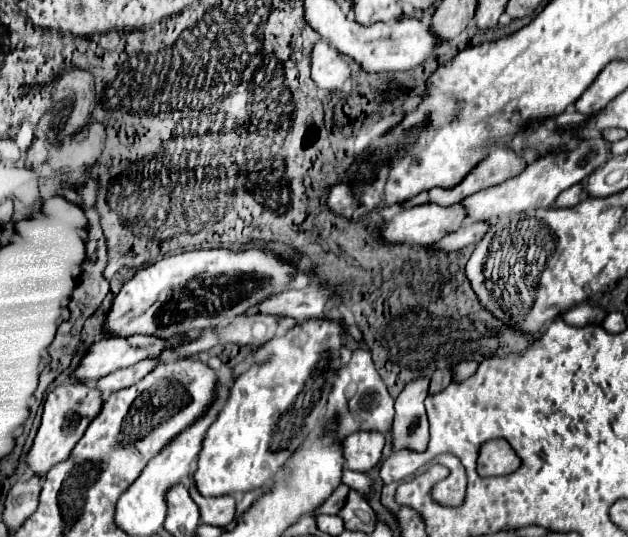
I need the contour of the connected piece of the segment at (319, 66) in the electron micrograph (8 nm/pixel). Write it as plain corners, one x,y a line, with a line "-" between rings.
318,41
312,51
312,81
318,89
342,91
350,79
350,65
326,41

